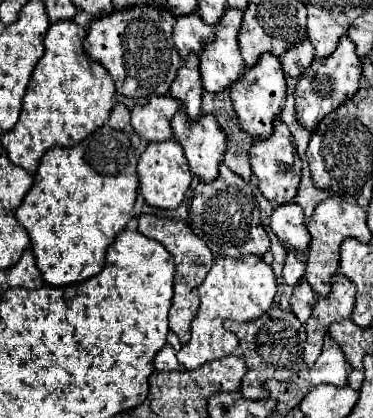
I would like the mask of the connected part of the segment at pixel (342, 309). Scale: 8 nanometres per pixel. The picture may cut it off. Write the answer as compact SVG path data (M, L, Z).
M337 272L337 276L331 280L331 292L329 296L319 296L315 302L315 308L311 312L311 318L305 322L307 330L307 342L305 342L305 364L311 366L321 354L323 336L327 328L333 322L347 320L353 312L355 304L355 286L351 280L347 280L343 274Z

